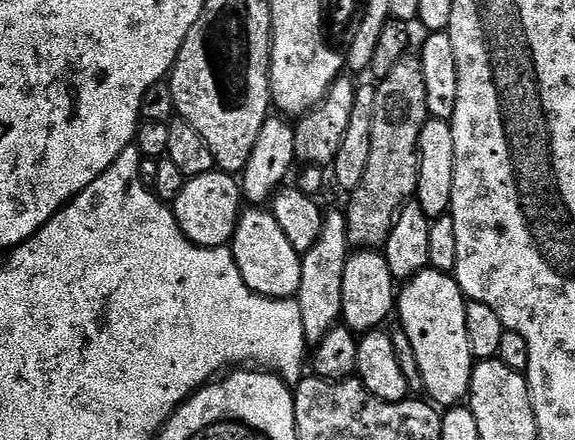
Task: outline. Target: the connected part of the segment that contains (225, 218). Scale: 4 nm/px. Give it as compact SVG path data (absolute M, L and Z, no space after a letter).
M217 168L204 172L203 175L187 177L183 188L180 189L180 194L176 196L172 203L172 209L174 211L174 219L177 220L178 226L190 242L195 242L197 246L203 246L204 248L226 246L234 237L239 217L244 209L244 199L239 179L235 175L225 174Z

